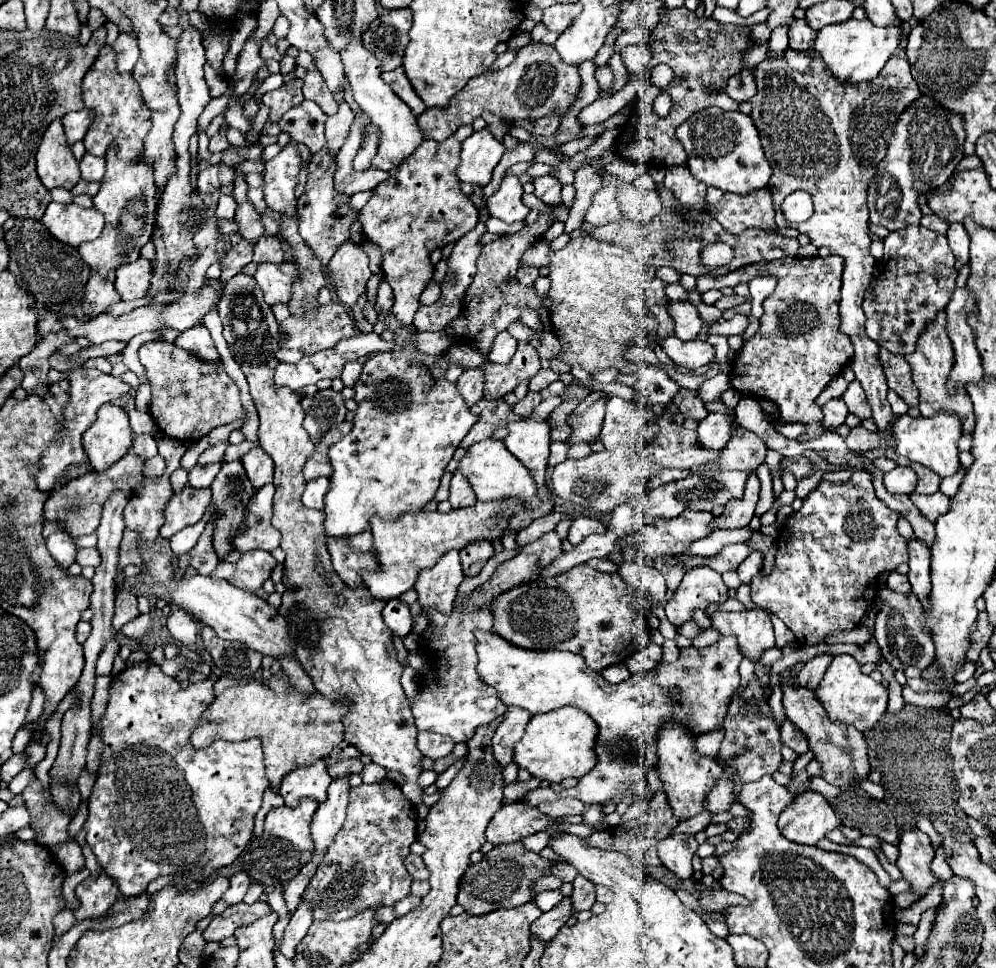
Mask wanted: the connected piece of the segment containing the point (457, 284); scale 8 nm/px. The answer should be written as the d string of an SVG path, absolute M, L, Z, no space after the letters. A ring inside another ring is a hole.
M479 221L475 225L473 231L469 231L463 239L459 239L453 247L453 253L447 261L449 269L447 269L447 275L441 283L441 297L437 299L435 305L429 305L429 307L421 307L417 313L415 313L415 321L413 325L419 329L419 331L443 331L445 325L449 321L453 321L459 313L461 313L461 307L463 307L463 295L465 295L465 289L471 285L475 273L477 273L477 257L481 253L481 235L487 231L485 227L485 221Z

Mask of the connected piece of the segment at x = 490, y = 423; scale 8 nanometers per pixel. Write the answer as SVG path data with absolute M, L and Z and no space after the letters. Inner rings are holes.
M481 399L479 403L475 403L471 407L471 411L475 415L479 415L479 421L471 427L471 431L467 433L467 437L463 437L463 441L461 441L463 449L469 449L471 445L475 445L475 443L491 437L495 429L505 427L509 421L517 421L519 419L519 415L515 415L505 401Z

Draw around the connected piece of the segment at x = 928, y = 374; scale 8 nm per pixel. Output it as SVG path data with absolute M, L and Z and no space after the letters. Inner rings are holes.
M941 311L937 319L931 325L927 325L923 335L919 337L917 351L907 355L907 361L913 369L915 387L919 389L919 411L925 417L931 411L929 407L943 407L957 417L973 417L973 405L967 393L955 393L955 397L947 393L947 373L951 373L951 357L953 357L953 349L951 349L951 339L947 337L947 319L943 317L943 311Z

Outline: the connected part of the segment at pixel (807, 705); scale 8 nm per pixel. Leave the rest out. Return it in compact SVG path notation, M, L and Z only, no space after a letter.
M791 681L783 687L783 709L787 719L805 733L809 749L813 751L815 759L821 763L823 779L827 783L859 787L859 781L869 777L871 765L867 757L867 743L863 733L859 733L853 725L839 725L839 721L831 721L827 711L823 709L821 701L817 701L815 691L807 687L793 687Z

